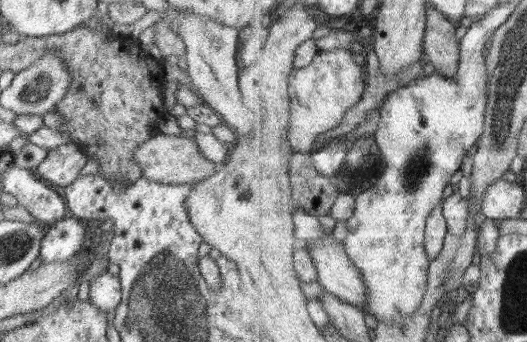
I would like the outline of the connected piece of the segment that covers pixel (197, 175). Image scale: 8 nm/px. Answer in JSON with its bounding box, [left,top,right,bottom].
[132,133,218,188]

